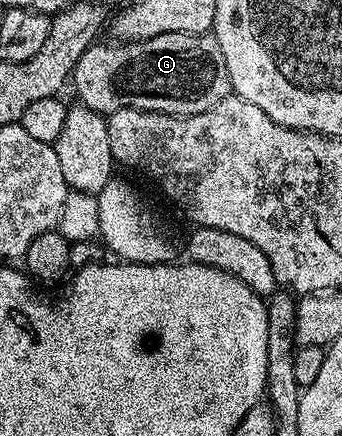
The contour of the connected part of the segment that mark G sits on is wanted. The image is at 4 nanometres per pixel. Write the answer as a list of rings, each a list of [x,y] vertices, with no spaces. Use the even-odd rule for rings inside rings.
[[[164,33],[160,37],[152,37],[145,39],[142,43],[126,43],[125,45],[114,45],[118,47],[98,47],[99,45],[91,45],[80,57],[80,61],[74,66],[72,76],[72,87],[74,83],[74,91],[78,94],[77,99],[83,106],[93,111],[100,112],[101,115],[109,117],[116,109],[124,109],[125,107],[135,107],[141,111],[159,111],[165,115],[195,115],[196,113],[204,113],[208,109],[212,109],[212,105],[216,105],[231,94],[230,82],[228,81],[228,69],[224,65],[224,53],[220,53],[220,45],[216,41],[213,33],[204,35],[193,35],[192,33]]]

